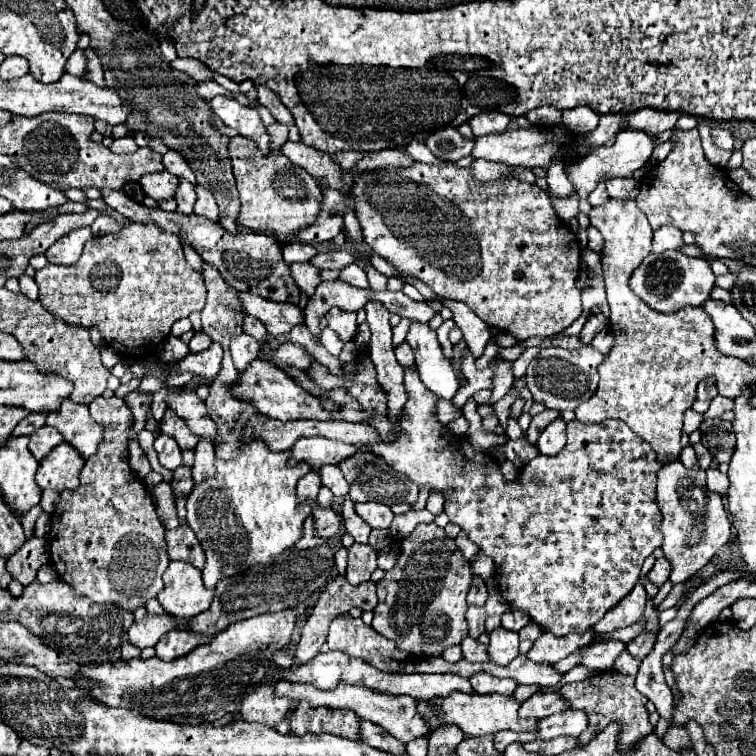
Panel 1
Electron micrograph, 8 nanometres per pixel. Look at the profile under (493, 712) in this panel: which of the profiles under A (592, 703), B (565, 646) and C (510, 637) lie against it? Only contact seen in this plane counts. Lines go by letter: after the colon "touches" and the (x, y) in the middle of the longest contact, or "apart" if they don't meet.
A: apart
B: apart
C: apart

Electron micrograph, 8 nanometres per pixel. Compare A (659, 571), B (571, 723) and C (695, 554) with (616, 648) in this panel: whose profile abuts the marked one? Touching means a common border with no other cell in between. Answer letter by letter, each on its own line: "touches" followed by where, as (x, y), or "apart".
A: apart
B: apart
C: apart

